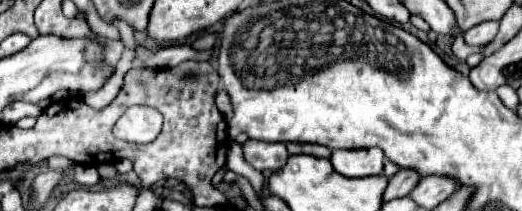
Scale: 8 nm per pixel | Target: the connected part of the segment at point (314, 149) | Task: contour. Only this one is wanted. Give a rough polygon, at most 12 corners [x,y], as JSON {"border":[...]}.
{"border":[[287,144],[289,154],[329,158],[331,150],[319,144]]}

